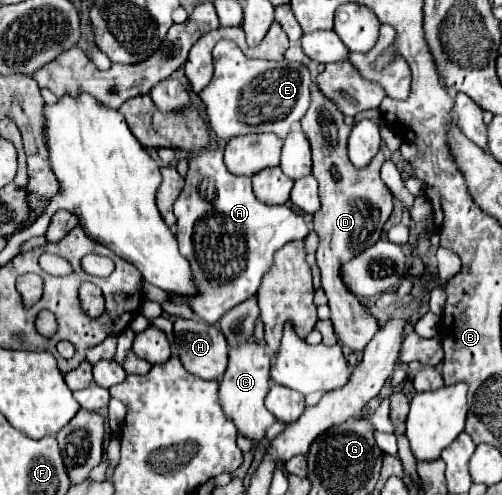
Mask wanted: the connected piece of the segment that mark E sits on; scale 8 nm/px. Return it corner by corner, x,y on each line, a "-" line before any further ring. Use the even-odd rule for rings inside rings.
223,38
213,48
213,80
201,90
201,100
207,106
209,124
223,140
251,132
273,132
285,138
293,124
297,124
309,108
309,88
313,74
307,66
281,60
251,60
241,48

